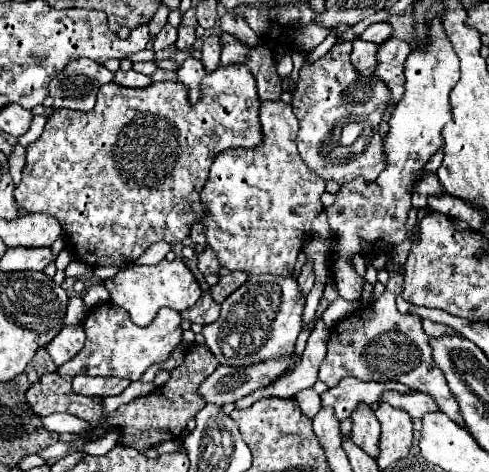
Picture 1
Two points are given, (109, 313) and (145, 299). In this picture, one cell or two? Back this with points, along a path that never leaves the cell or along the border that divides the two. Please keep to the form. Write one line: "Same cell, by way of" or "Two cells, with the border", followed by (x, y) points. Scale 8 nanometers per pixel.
Two cells, with the border (110, 301), (114, 305), (125, 309), (130, 319), (140, 327), (151, 325), (160, 309), (170, 308), (180, 312)

